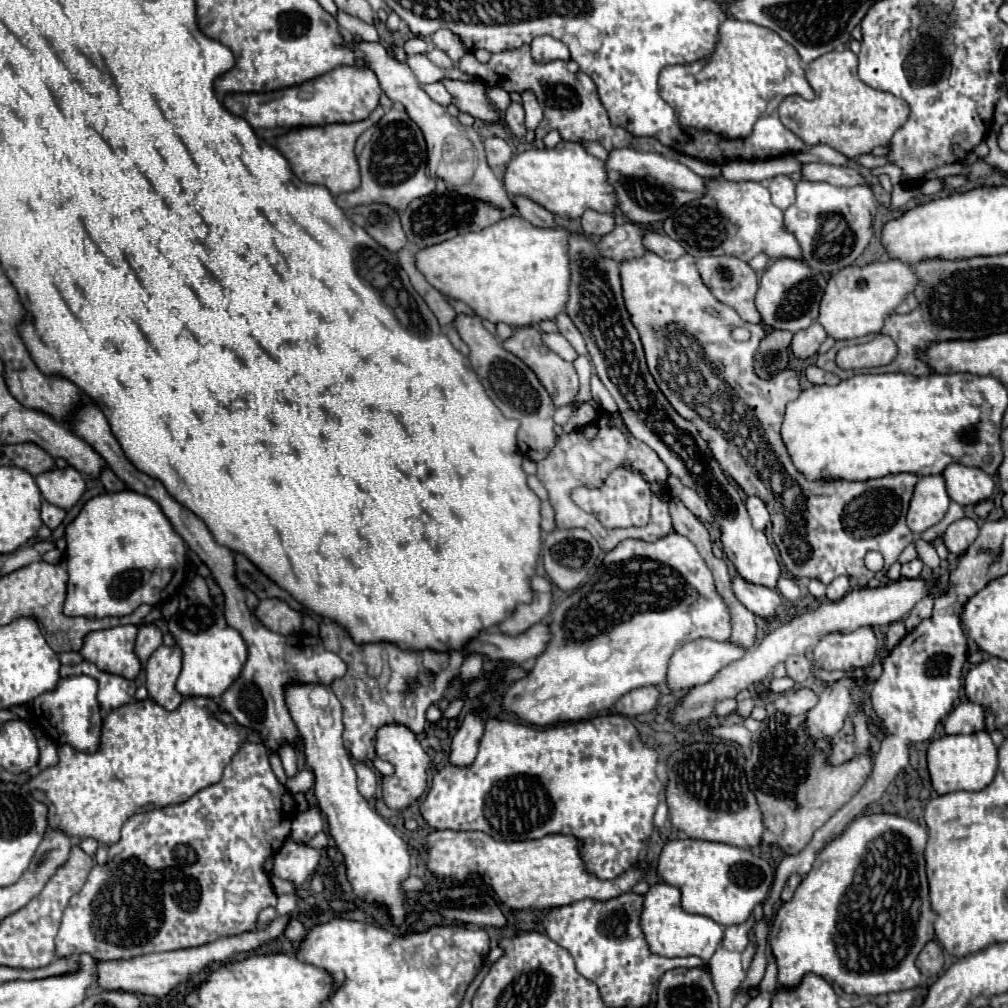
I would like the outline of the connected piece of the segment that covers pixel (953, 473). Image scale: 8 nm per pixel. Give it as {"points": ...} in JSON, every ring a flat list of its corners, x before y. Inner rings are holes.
{"points":[[950,464,944,470,944,480,950,500,960,506,978,504,992,496,994,480,978,468,968,468,964,464]]}

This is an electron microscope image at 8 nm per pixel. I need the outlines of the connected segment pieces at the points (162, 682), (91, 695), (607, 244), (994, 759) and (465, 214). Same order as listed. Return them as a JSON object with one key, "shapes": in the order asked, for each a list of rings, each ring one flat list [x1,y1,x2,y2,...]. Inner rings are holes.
{"shapes":[[[176,644,160,646,144,664,148,694,166,710,176,710,182,702,182,694,176,690,180,670,182,670,182,650]],[[66,676,56,690,46,692,34,700,34,714,40,726,56,744,70,744,78,752,96,752,100,748,102,712,98,704,98,684,90,676]],[[626,220,622,226,616,226,610,234,602,236,596,244,604,258,612,258,616,262,624,262,630,258,640,258,648,250,644,248,644,232,648,228,640,224,632,224]],[[986,730,968,734,968,736,964,734,942,736,930,742,928,770,930,770,932,786,938,794,948,794,958,790,966,790,966,792,984,790,992,782,996,768,998,768,998,750]],[[446,190,446,192,434,192,422,198,412,200,408,208,400,214,400,224,404,228,404,234,408,242,416,248,428,248,432,244,440,244,444,240,450,240,452,236,464,234,464,232,478,232,486,228,488,224,496,224,504,218,504,212,488,202,462,196,458,192]]]}

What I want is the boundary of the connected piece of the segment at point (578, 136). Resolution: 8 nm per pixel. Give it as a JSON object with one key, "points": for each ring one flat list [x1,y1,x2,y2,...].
{"points":[[522,46,518,50,512,50,512,52,492,54,488,64,480,64,474,58,474,54,466,54,458,62,458,68,462,72,478,76,486,86,500,86,506,92,532,90,536,94,542,110,544,110,544,120,536,128,538,140,542,140,550,130,558,130,562,140,572,140,572,142,594,140,594,142,600,142,606,150,634,148,634,150,640,150,640,152,658,152,662,156,668,156,668,158,674,158,674,160,686,164,692,172,700,174,706,180,720,180,722,178,722,166,720,164,700,160,700,158,694,158,694,156,684,156,684,154,660,144,656,138,640,138,640,136,630,134,626,128,612,126,602,102,598,100,596,86,594,86,590,76,586,76,584,72,570,74,566,70,566,62,562,62,562,60,554,60,554,62,548,62,548,64,536,64,530,56,530,46]]}

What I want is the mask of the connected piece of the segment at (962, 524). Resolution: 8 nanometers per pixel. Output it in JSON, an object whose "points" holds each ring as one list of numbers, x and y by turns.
{"points":[[962,518,962,520,952,522,946,528,946,532,942,534,942,542,946,544,950,554,960,556,976,540,976,536,978,536,978,524,970,518]]}

